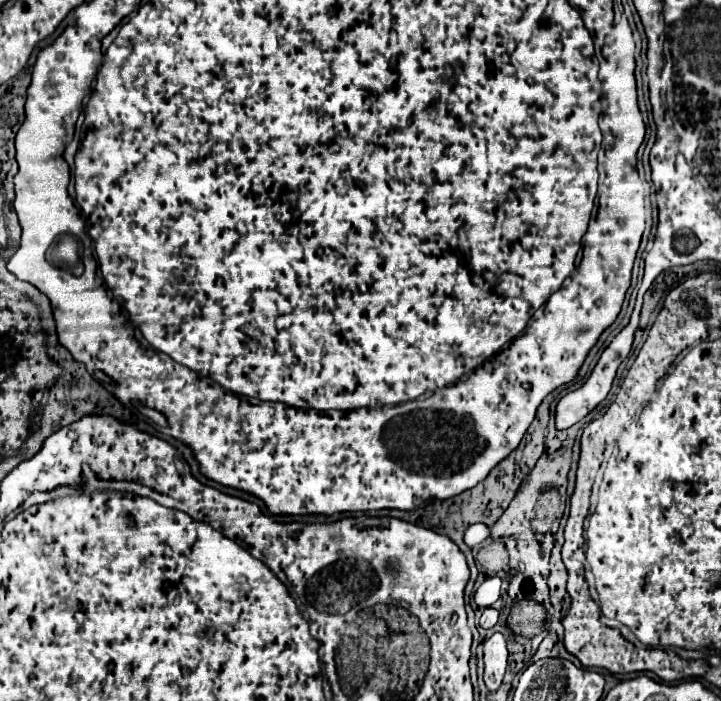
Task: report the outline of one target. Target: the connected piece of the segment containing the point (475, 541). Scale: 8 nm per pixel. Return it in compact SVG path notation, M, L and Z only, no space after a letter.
M474 523L466 529L466 539L464 541L466 541L468 547L476 547L482 541L486 541L488 537L490 537L490 527L484 525L484 523Z

